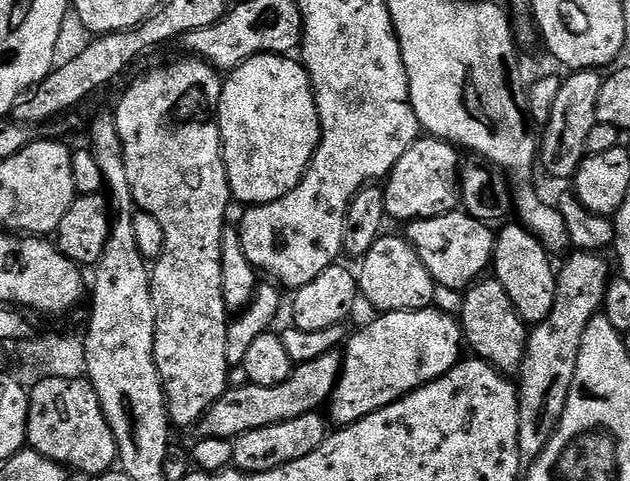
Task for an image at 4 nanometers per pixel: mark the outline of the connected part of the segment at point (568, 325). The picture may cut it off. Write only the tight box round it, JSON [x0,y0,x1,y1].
[517,252,611,459]

